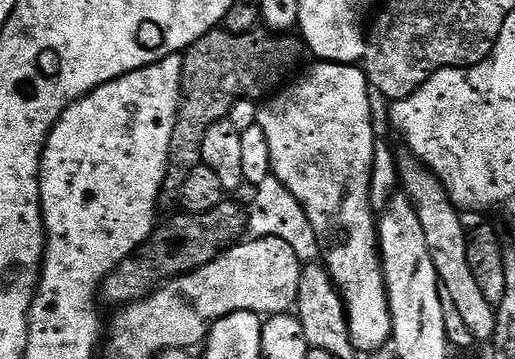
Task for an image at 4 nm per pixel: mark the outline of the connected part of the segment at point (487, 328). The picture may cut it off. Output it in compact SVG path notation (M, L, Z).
M401 152L398 157L398 181L403 192L412 201L413 207L418 211L418 219L422 219L422 231L426 231L426 247L430 247L430 255L434 259L436 274L440 277L440 284L445 285L450 291L454 304L458 307L461 321L464 328L475 338L477 342L491 342L495 335L496 309L488 302L486 295L482 295L481 288L478 287L478 279L474 279L474 271L470 271L470 259L468 258L469 230L464 230L464 221L461 210L450 199L446 187L440 182L439 177L432 174L428 166L423 165L419 158L411 152Z

